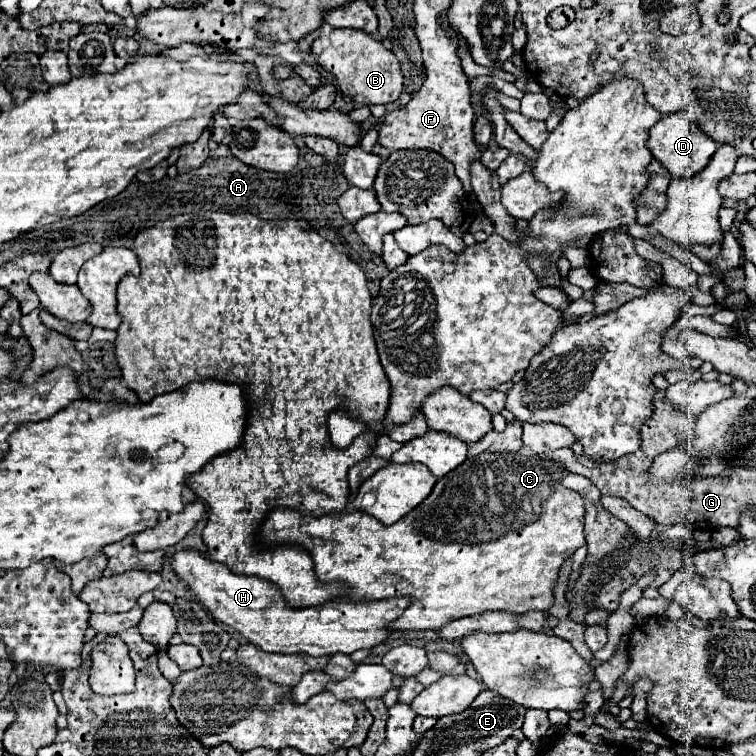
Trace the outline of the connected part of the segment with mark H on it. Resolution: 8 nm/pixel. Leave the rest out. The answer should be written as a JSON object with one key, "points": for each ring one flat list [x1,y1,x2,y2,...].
{"points":[[195,549,175,553,171,563,177,575,189,585,193,597,209,609,213,619,237,629,249,643,269,653,307,653,311,657,323,657,371,649,389,637,389,625,411,605,411,599,395,597,385,601,341,599,319,607,291,609,275,585,259,577,235,575,223,563,209,561]]}

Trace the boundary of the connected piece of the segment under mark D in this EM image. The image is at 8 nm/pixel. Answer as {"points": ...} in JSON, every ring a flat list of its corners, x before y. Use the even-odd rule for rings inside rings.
{"points":[[679,111,679,113,673,113,673,115,659,119,649,129,647,147,651,149,653,157,671,173,671,177,693,179,693,175,701,173,707,167,707,163,711,161,711,157,719,145,713,143,713,139,705,137,705,133,697,127,695,115,691,111]]}

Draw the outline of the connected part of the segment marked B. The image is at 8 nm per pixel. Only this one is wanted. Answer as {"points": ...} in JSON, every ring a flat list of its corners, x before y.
{"points":[[333,29,327,39,315,39,311,53,319,67,329,71,343,97,349,97,361,107,369,105,387,105,399,99,403,91,403,73,399,67,397,57,383,47,381,41,365,35,363,31,351,29]]}

